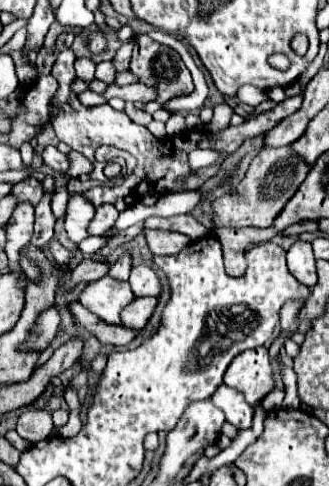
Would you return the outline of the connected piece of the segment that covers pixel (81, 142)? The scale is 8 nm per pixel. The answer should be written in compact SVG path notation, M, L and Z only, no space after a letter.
M65 49L63 53L59 53L59 63L55 63L55 65L53 65L53 71L51 71L51 75L59 81L59 91L57 91L57 95L55 95L55 105L59 105L59 111L55 111L55 115L53 115L53 129L55 129L57 137L59 137L61 141L65 141L67 145L71 145L75 151L81 151L91 163L95 163L95 157L93 157L93 155L95 155L97 147L101 147L101 145L115 145L117 149L129 151L129 153L135 155L135 159L137 159L137 167L135 167L133 175L131 175L129 179L123 179L121 185L117 185L117 187L93 187L93 189L89 189L89 191L83 193L83 197L85 197L95 209L101 207L101 205L105 205L105 203L111 203L111 205L117 207L117 211L125 211L129 205L133 205L133 203L137 201L137 191L135 191L137 185L139 185L151 171L157 171L157 169L159 169L159 171L163 173L163 177L167 179L169 191L177 189L177 187L175 187L175 181L177 181L177 179L181 179L181 183L183 183L181 189L185 189L185 191L189 191L189 189L201 189L201 185L203 185L207 179L211 179L211 177L215 177L215 175L219 173L219 167L221 167L223 159L217 161L215 165L209 165L209 167L203 167L203 169L193 171L193 169L189 167L189 161L187 161L189 151L193 151L193 149L213 149L213 151L221 151L221 153L231 155L231 153L235 153L235 151L239 149L239 145L241 145L245 139L255 137L255 135L263 135L263 133L271 131L273 127L277 127L277 123L281 123L281 119L293 115L293 113L301 107L301 99L303 99L301 95L289 97L289 99L285 99L283 103L279 103L275 109L265 111L265 113L261 113L259 117L249 119L249 121L245 121L245 123L239 125L239 127L227 127L225 131L221 131L221 135L215 135L215 137L213 137L211 133L205 133L205 129L203 129L203 131L201 131L201 129L187 129L187 131L183 131L181 135L167 137L167 139L163 139L163 141L157 141L145 127L133 123L133 121L127 117L127 113L115 111L111 105L83 107L83 105L79 103L77 95L71 91L71 83L73 83L73 79L75 79L73 63L75 63L73 51L71 51L71 49Z

